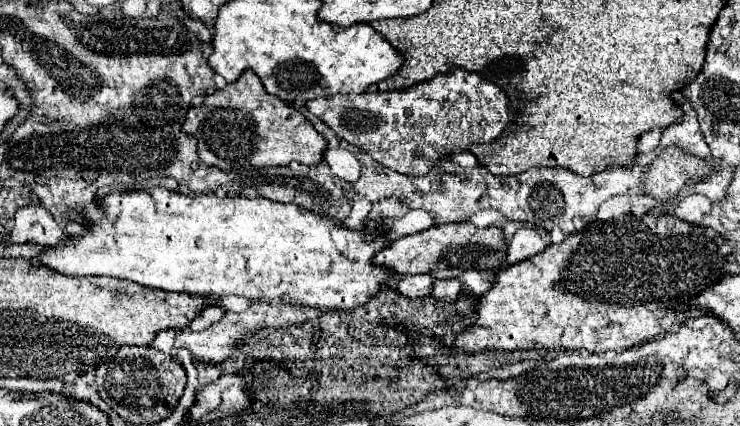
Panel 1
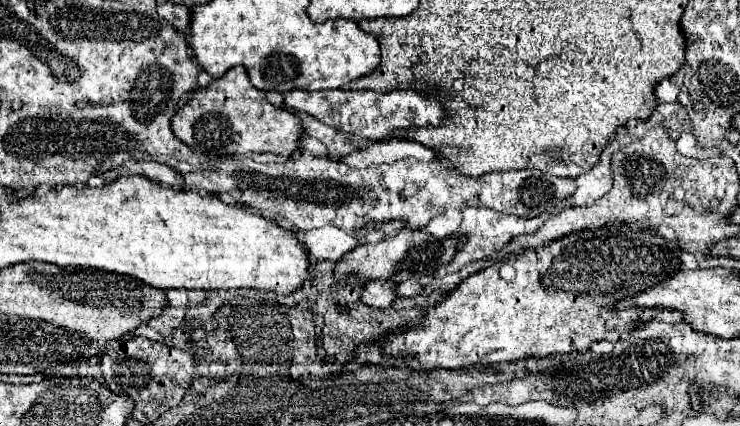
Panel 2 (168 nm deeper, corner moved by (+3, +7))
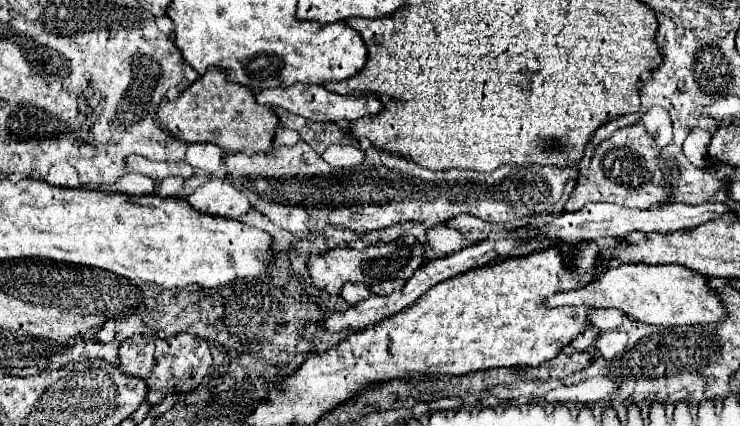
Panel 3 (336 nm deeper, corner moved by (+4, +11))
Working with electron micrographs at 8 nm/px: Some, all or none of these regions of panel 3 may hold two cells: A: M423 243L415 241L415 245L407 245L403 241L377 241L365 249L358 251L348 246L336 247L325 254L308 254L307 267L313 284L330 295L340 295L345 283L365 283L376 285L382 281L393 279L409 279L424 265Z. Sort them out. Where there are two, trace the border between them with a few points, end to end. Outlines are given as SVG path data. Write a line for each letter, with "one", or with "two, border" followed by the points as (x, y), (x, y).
A: one

